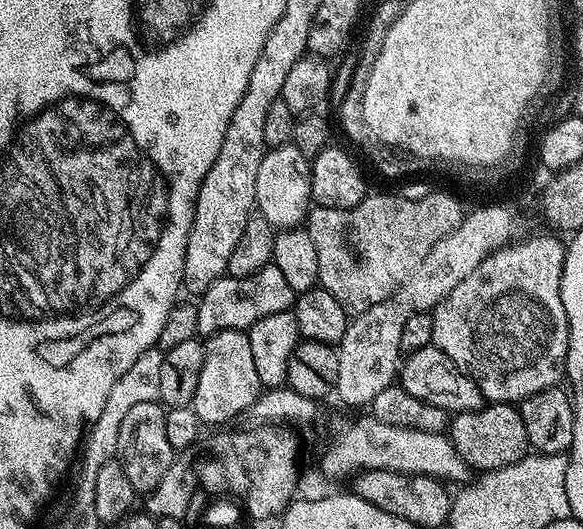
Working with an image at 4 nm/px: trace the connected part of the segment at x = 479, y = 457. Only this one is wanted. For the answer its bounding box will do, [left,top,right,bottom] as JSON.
[449,403,529,471]

